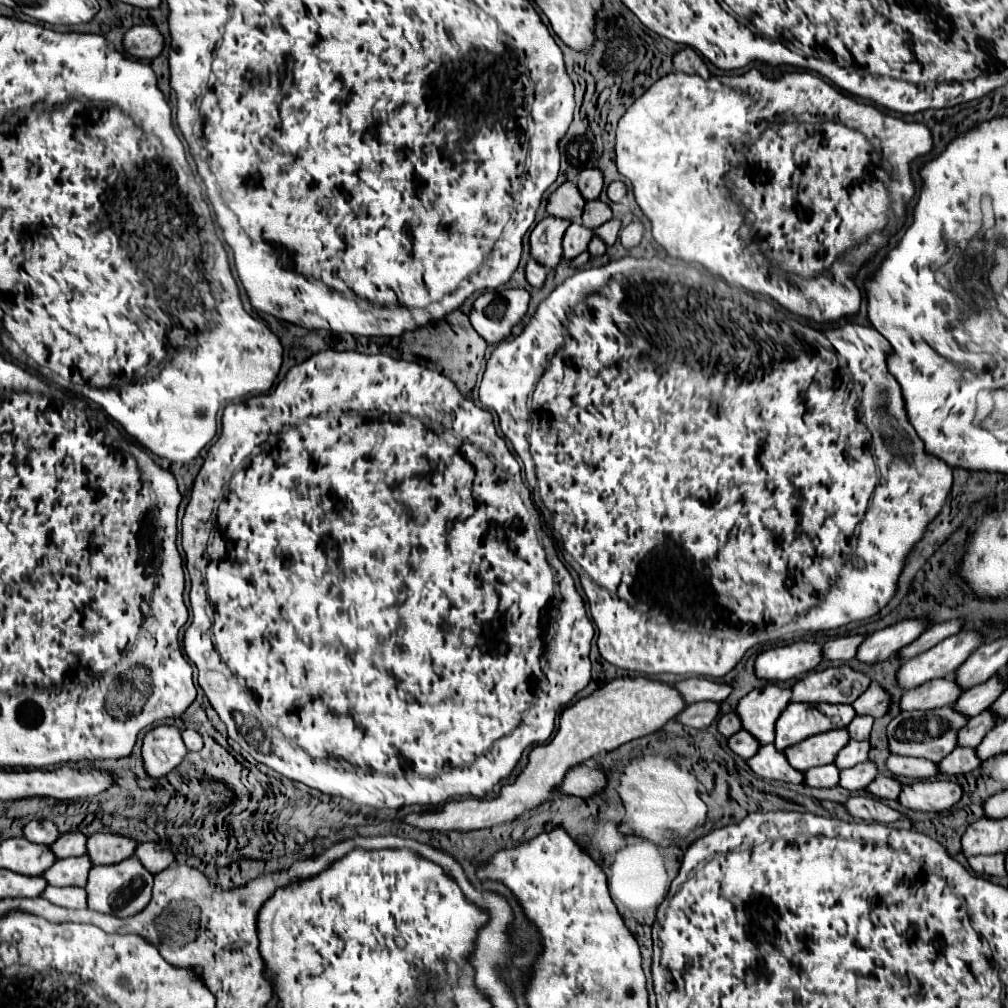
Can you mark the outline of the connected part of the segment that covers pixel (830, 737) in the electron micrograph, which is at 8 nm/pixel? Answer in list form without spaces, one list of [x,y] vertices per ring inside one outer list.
[[[843,728],[811,736],[803,744],[795,744],[785,752],[791,766],[795,766],[797,770],[809,770],[813,766],[835,762],[839,750],[847,746],[847,742],[849,742],[849,732]]]

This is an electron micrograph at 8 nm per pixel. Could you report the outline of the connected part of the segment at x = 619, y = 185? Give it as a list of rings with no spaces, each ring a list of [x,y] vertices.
[[[611,182],[607,188],[607,194],[613,202],[621,202],[627,196],[627,186],[623,182]]]

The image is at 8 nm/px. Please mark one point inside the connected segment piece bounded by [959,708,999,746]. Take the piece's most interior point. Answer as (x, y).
(985, 722)

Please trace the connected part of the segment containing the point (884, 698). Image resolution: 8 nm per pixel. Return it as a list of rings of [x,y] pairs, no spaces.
[[[871,682],[871,686],[851,706],[859,716],[869,714],[873,718],[883,718],[889,712],[891,698],[889,692],[879,682]]]

